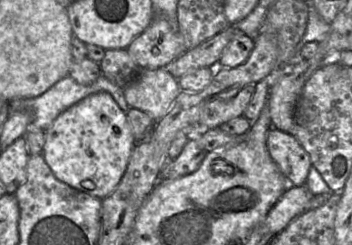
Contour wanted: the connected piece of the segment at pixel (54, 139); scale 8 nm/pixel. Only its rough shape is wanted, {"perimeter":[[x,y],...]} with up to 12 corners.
{"perimeter":[[110,93],[45,131],[57,179],[104,199],[136,141]]}

